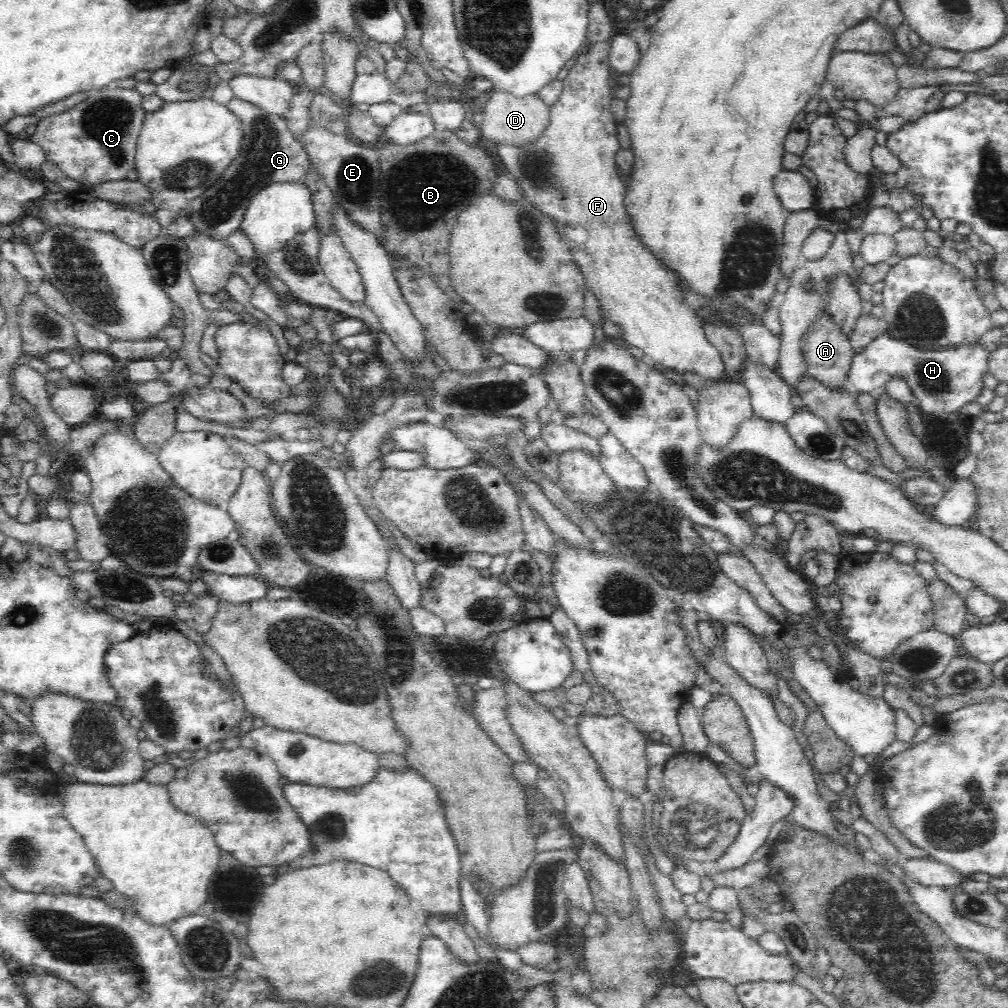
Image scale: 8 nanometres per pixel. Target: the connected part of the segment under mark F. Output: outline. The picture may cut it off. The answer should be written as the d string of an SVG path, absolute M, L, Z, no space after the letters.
M610 41L590 44L580 52L563 79L559 99L549 106L549 123L544 134L525 147L497 144L494 153L500 156L507 173L518 183L523 198L554 220L583 274L585 285L597 296L604 320L608 319L618 327L619 335L628 347L642 350L644 363L650 367L662 366L662 369L674 370L681 375L692 372L710 381L722 380L725 377L724 362L705 336L702 321L678 292L672 273L639 241L637 232L632 230L631 218L624 210L624 184L614 160L621 146L617 139L618 122L610 112L614 89L610 85L609 52Z

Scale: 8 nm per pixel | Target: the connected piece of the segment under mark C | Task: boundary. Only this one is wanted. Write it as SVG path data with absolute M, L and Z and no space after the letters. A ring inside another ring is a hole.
M115 85L103 89L90 89L87 94L86 100L61 114L44 117L29 140L42 148L45 160L56 164L68 178L72 178L76 182L94 185L124 180L126 174L134 168L138 137L145 124L147 114L142 109L143 95L138 93L135 88L123 89Z

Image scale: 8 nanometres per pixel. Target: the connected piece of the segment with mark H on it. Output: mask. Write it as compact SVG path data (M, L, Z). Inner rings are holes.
M884 334L855 354L849 371L848 384L857 396L873 394L893 379L903 379L914 392L915 404L926 415L950 414L973 401L978 401L985 388L984 376L989 373L989 352L980 342L962 344L958 348L930 349L915 348L904 340Z

